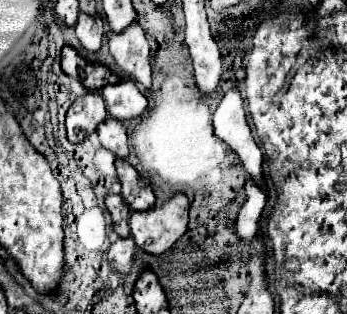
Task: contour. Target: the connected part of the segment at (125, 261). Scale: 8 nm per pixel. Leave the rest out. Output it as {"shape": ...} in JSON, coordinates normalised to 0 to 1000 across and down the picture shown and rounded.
{"shape":[[[366,752],[366,758],[337,758],[320,783],[314,783],[314,803],[308,803],[308,828],[314,828],[314,847],[326,860],[337,860],[343,873],[372,873],[378,860],[378,822],[389,815],[389,764],[383,752]]]}

